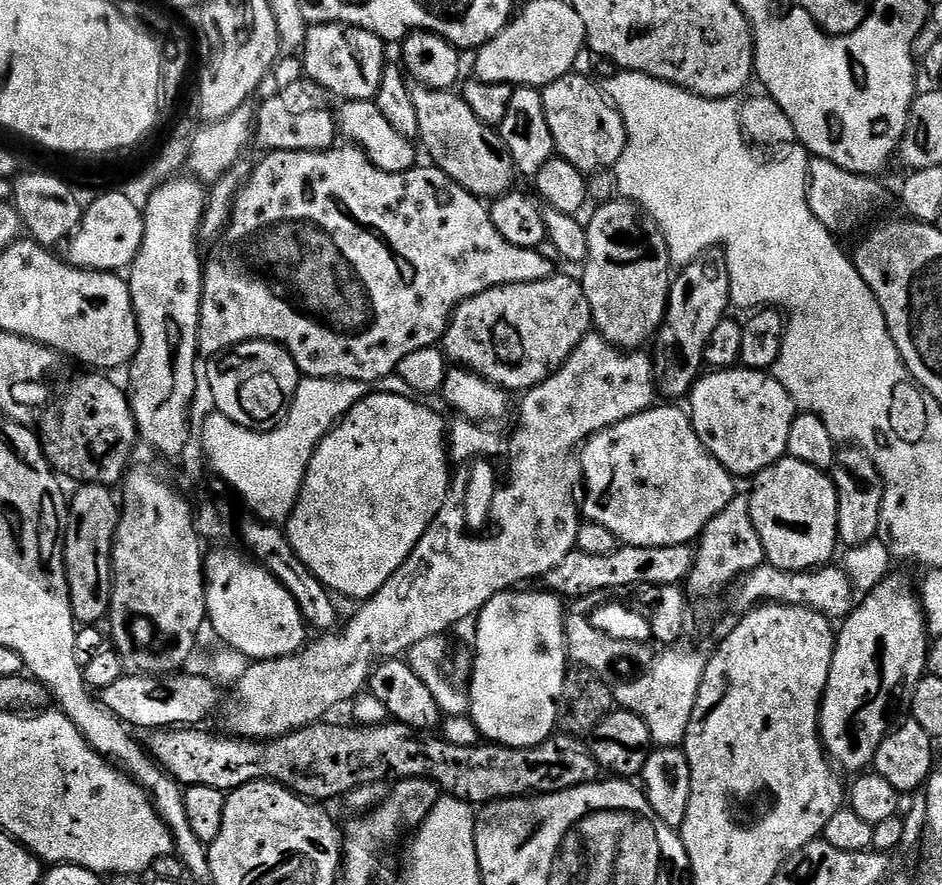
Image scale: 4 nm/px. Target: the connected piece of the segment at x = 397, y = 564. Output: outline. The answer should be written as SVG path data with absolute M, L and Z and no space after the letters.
M373 391L364 396L346 415L339 424L333 427L332 431L324 437L324 440L312 455L310 466L306 470L304 485L300 491L300 497L292 508L292 514L286 521L286 531L290 546L294 546L294 554L302 558L302 562L313 574L326 585L328 591L337 597L349 596L355 602L371 600L382 586L386 586L389 578L396 573L406 562L406 558L418 546L422 534L430 526L430 522L438 514L438 510L444 505L444 499L448 496L448 485L450 483L450 453L446 439L446 420L439 416L432 408L427 408L427 403L410 402L406 398L398 398L394 394Z

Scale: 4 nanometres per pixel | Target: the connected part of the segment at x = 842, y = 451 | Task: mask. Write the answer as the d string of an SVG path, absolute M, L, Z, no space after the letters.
M844 446L837 451L836 465L830 469L832 485L838 494L839 543L845 549L857 548L880 535L880 515L884 501L884 479L865 452L855 446Z

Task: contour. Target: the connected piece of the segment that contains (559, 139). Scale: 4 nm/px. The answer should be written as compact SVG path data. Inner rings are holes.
M569 74L558 78L552 84L545 84L542 89L546 126L550 126L550 134L554 138L555 155L561 160L570 162L578 171L585 174L600 172L603 168L615 169L618 158L622 158L622 150L628 145L626 126L616 107L604 95L601 85L591 84L586 77L576 75Z

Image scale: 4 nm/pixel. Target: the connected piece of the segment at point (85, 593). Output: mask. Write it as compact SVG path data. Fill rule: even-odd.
M86 484L75 489L76 493L71 493L70 503L68 505L68 523L64 533L64 565L68 571L68 589L70 590L70 602L72 603L72 613L76 619L77 625L96 626L101 622L100 619L107 617L112 611L112 544L116 540L116 527L120 521L121 505L112 497L113 489L103 484Z

